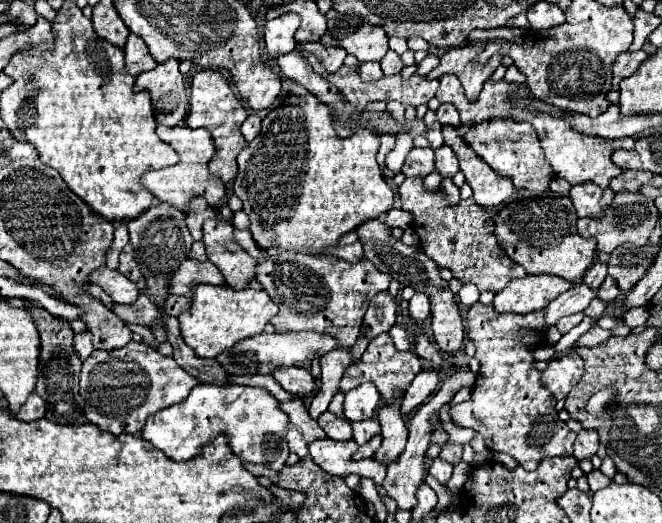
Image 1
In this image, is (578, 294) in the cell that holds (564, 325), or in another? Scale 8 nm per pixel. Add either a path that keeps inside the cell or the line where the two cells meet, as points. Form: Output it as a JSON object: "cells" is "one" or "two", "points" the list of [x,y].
{"cells":"two","points":[[556,326],[557,321],[561,319],[561,317],[566,317],[569,315],[574,315],[575,313],[583,312]]}

